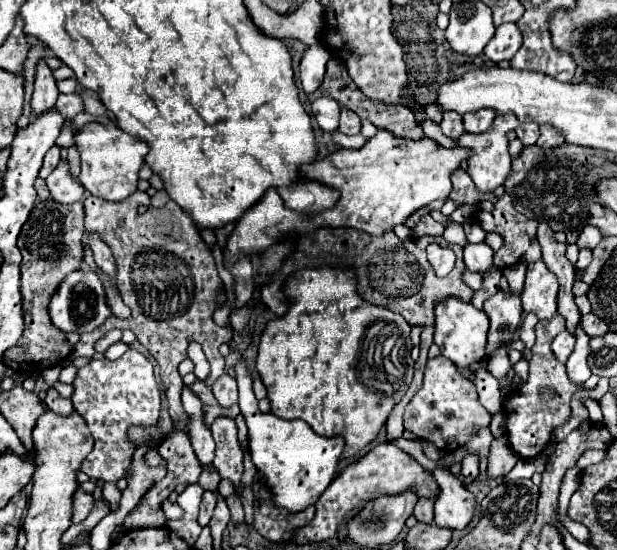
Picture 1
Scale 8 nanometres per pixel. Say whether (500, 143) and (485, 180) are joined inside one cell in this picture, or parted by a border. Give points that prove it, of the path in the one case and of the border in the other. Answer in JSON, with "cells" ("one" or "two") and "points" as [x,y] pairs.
{"cells":"one","points":[[491,162]]}

